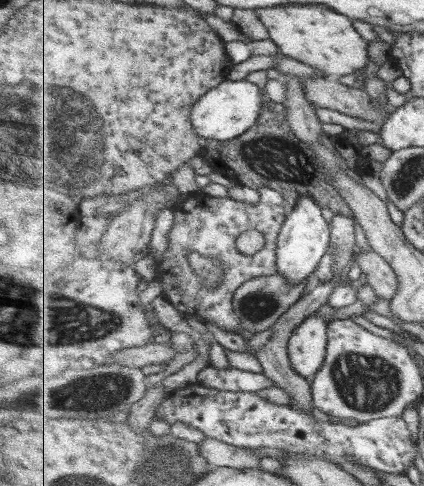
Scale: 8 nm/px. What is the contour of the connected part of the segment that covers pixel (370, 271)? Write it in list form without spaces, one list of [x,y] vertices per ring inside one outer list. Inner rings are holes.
[[[370,249],[368,252],[357,253],[355,263],[367,276],[368,284],[372,286],[377,295],[388,300],[395,296],[399,290],[399,279],[385,258]]]

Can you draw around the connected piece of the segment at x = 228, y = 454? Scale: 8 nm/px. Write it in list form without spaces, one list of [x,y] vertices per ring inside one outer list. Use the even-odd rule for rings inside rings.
[[[208,438],[201,443],[201,456],[207,459],[207,463],[212,468],[253,469],[259,467],[261,462],[253,453],[254,449],[239,448],[215,438]]]

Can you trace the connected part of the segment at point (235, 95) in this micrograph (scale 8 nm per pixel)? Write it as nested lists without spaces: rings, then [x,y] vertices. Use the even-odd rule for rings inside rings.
[[[226,79],[225,82],[218,84],[198,100],[193,108],[191,126],[204,140],[231,140],[256,126],[264,105],[263,94],[261,94],[261,88],[258,84],[253,84],[245,79],[239,81]]]

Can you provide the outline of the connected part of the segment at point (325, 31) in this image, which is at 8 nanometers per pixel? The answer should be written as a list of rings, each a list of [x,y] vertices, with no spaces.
[[[285,4],[257,9],[256,12],[270,32],[269,39],[277,44],[278,51],[284,56],[306,62],[332,78],[365,70],[369,59],[369,42],[361,38],[347,16],[333,12],[321,4]]]

